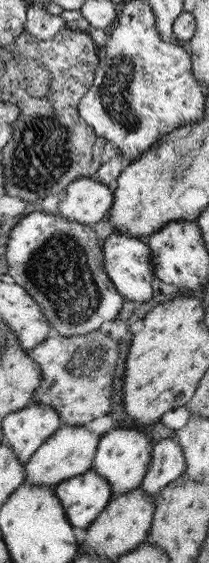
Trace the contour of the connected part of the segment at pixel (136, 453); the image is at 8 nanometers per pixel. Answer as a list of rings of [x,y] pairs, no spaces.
[[[137,426],[113,427],[109,432],[100,436],[91,470],[107,480],[112,496],[117,497],[140,486],[140,481],[148,469],[151,453],[152,438],[143,431],[143,428]]]

